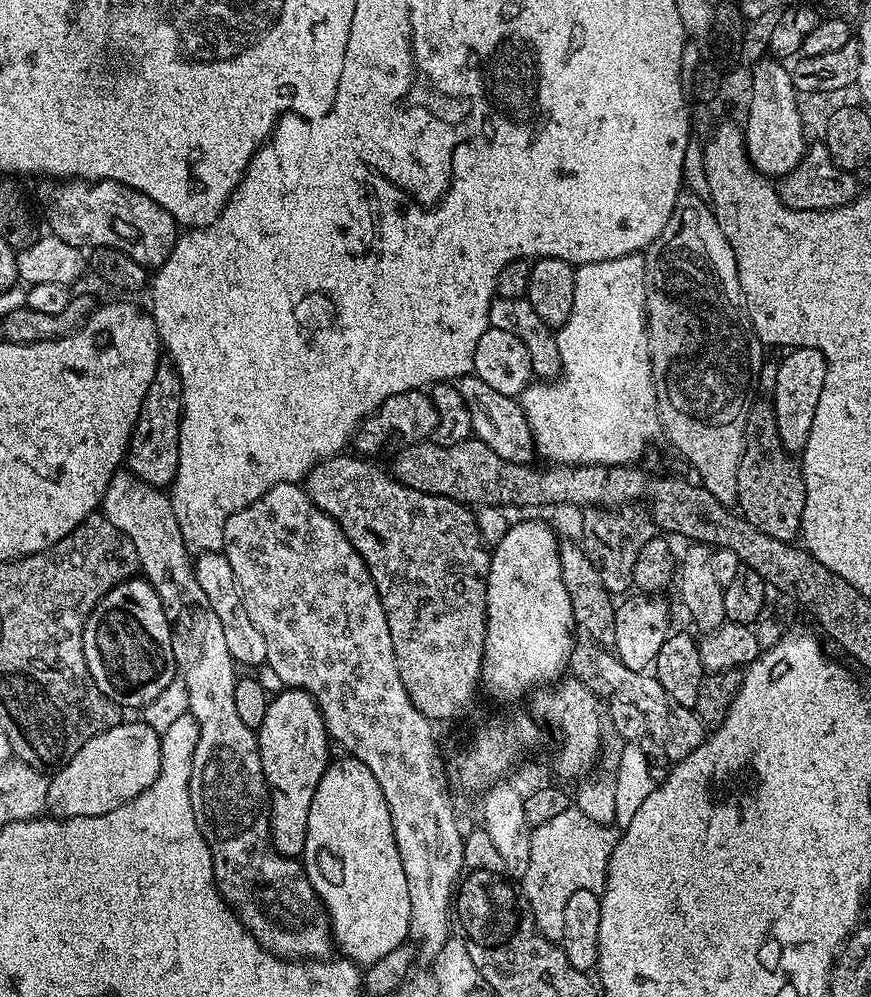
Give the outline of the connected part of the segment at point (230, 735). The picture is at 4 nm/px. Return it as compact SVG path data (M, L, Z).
M118 470L110 478L110 486L106 486L102 515L114 522L114 526L118 526L118 530L122 530L122 534L126 534L130 542L134 542L143 579L158 594L168 625L172 627L172 649L176 666L186 686L189 713L196 719L198 726L198 746L194 748L190 776L190 800L194 806L198 830L202 830L202 838L206 838L210 846L216 889L219 890L220 897L244 923L248 933L273 956L279 956L282 960L322 960L331 957L334 941L328 911L312 889L301 861L283 856L272 844L268 825L270 797L262 770L260 741L254 729L246 726L242 718L238 718L238 709L234 703L238 666L232 659L230 649L226 647L222 622L218 622L218 614L214 614L210 598L206 598L202 586L198 586L194 560L182 538L182 530L178 530L178 518L174 518L174 506L169 493L142 482L133 472Z

